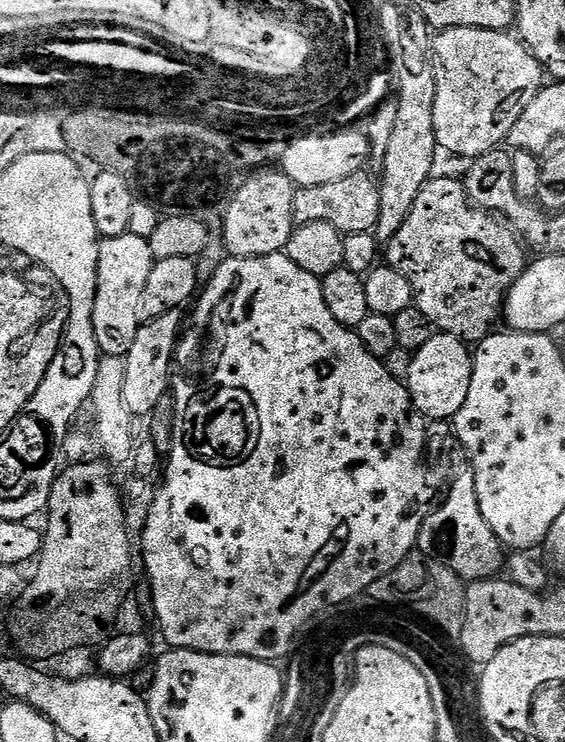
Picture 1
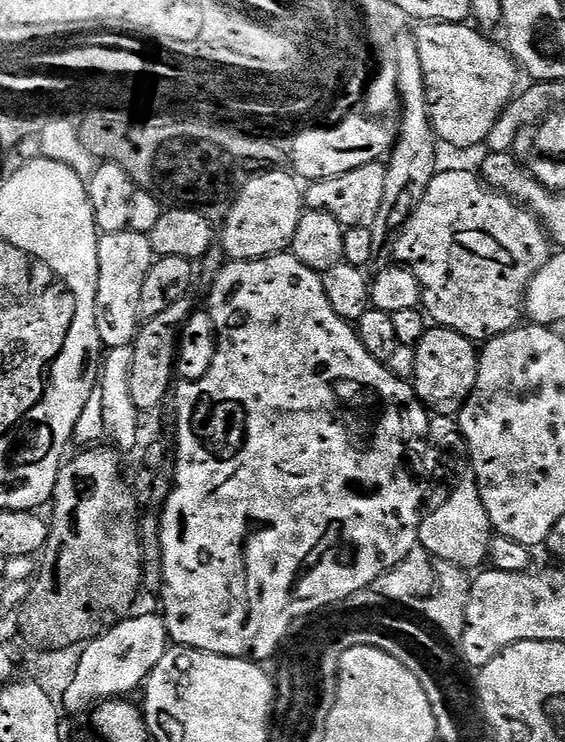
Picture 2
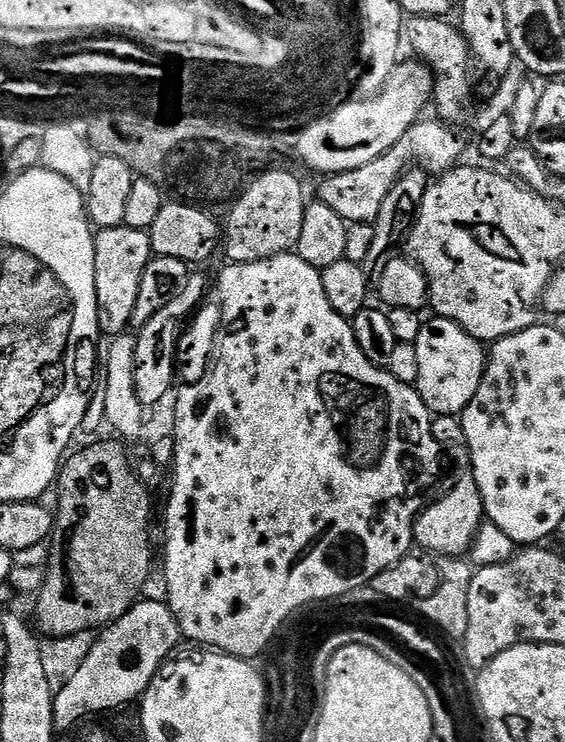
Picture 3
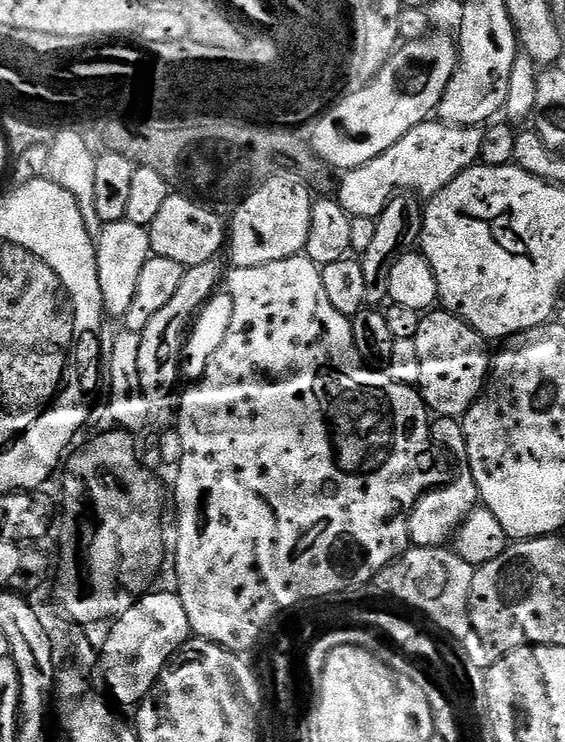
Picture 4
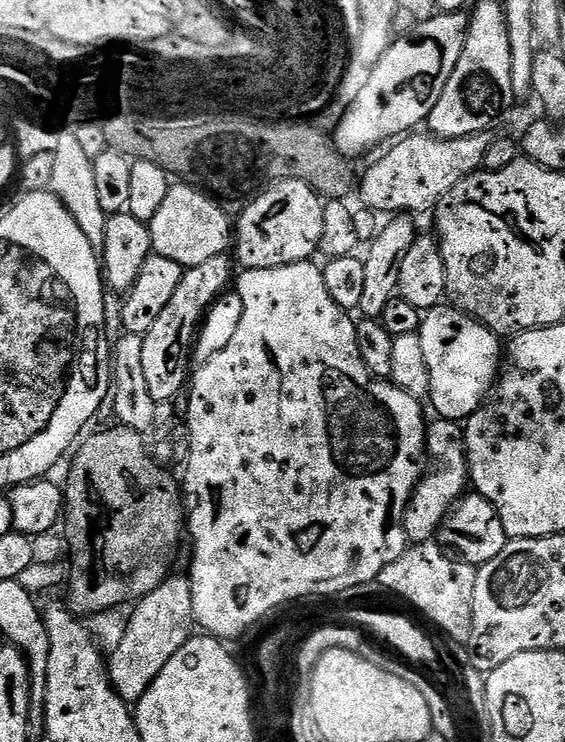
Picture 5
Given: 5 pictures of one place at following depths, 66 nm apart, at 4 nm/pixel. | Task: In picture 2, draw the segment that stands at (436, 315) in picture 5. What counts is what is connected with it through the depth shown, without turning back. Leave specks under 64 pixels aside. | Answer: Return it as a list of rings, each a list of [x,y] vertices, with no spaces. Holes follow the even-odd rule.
[[[429,327],[416,349],[416,374],[414,387],[417,396],[425,405],[436,404],[440,414],[456,414],[464,406],[464,401],[474,390],[478,378],[478,348],[473,341],[449,328]]]

